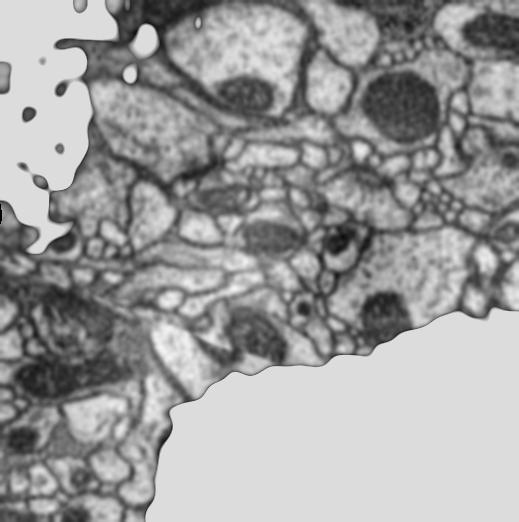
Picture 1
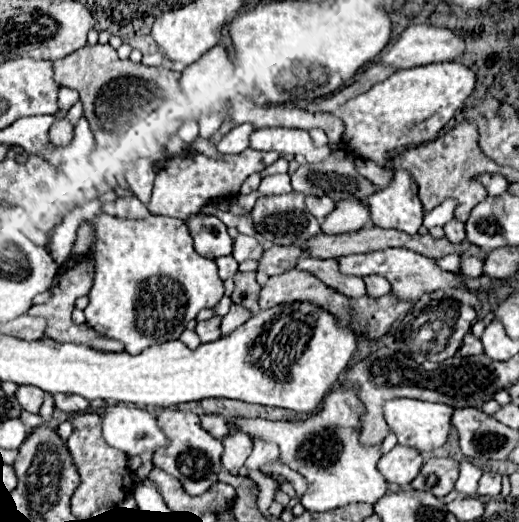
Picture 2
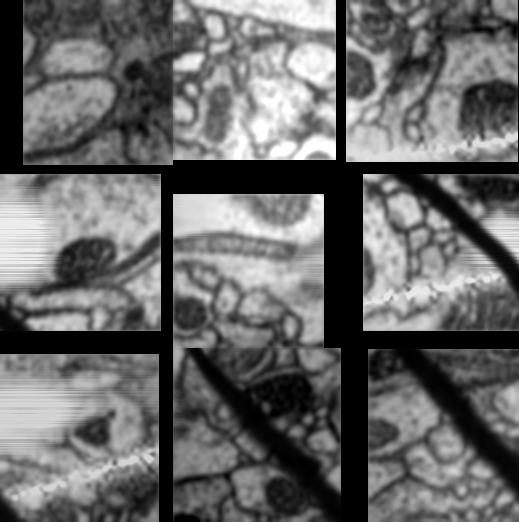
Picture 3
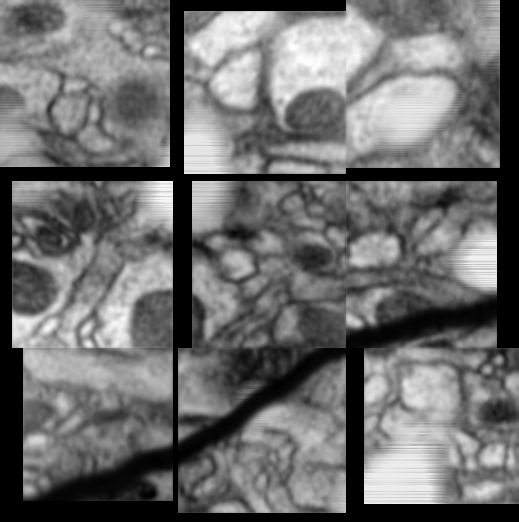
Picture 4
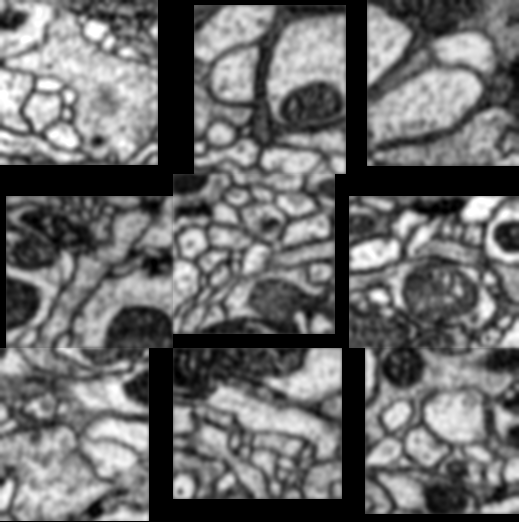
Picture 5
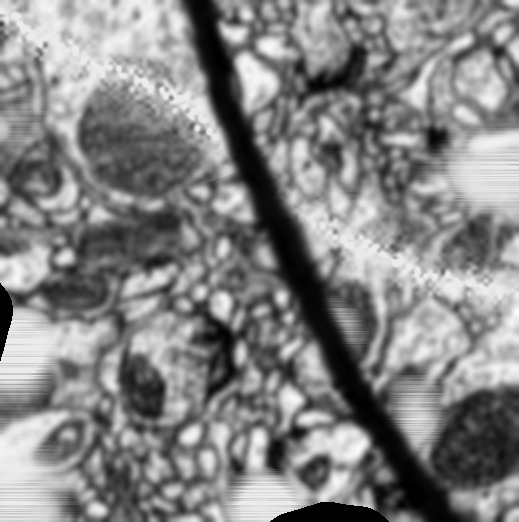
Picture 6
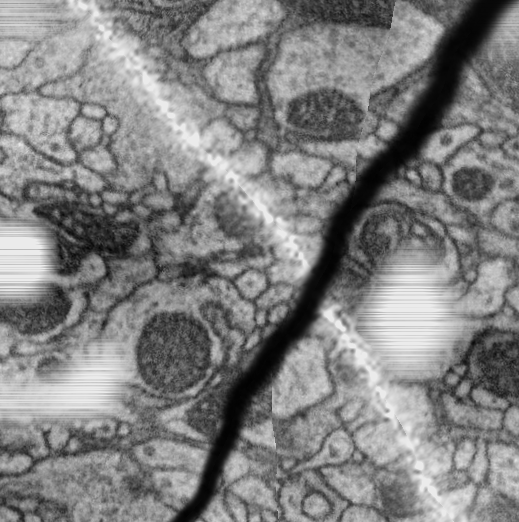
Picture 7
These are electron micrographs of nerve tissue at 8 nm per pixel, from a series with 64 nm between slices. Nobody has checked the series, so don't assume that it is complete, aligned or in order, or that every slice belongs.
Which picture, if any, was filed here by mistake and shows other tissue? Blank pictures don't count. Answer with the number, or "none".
6

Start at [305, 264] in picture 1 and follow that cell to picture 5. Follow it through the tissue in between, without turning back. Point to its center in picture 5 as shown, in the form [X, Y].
[220, 237]

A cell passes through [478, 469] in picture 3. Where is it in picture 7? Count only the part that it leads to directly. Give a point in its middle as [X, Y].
[99, 160]

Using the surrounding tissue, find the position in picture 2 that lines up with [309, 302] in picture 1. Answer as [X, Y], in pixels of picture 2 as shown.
[239, 288]

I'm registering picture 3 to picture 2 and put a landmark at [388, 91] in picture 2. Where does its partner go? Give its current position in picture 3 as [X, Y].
[27, 104]

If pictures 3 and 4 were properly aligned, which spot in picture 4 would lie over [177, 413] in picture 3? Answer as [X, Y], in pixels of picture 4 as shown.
[310, 400]

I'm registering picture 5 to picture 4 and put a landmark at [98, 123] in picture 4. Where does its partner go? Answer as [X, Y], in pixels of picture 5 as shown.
[70, 123]

